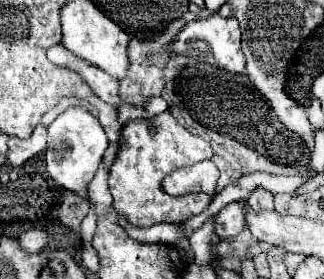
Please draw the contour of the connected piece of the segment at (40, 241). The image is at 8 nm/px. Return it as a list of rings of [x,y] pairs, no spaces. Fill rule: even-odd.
[[[45,228],[28,230],[20,237],[20,246],[27,253],[35,253],[46,247],[50,241],[50,233]]]

